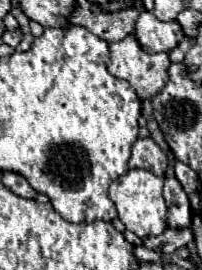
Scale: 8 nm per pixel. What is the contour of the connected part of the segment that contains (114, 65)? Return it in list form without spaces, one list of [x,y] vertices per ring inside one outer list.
[[[133,35],[111,43],[111,61],[107,69],[113,77],[129,81],[141,99],[155,97],[167,83],[167,69],[171,65],[167,53],[147,53]]]

